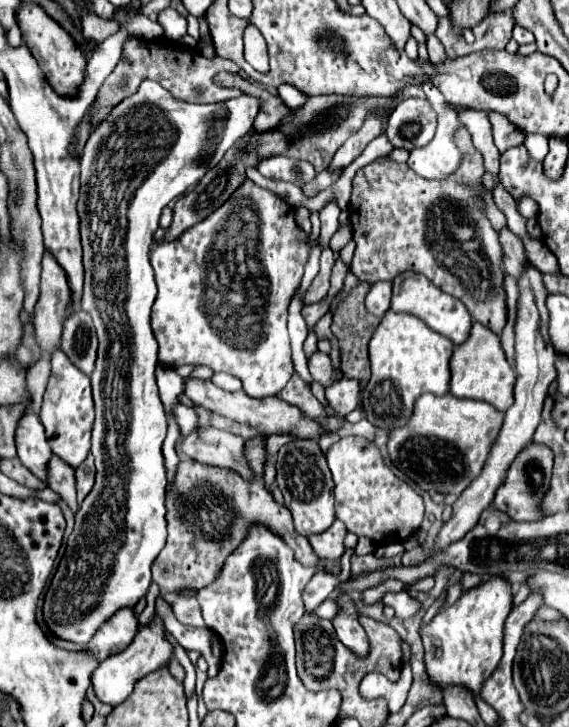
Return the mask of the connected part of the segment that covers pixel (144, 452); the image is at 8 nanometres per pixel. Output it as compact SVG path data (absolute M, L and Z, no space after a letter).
M144 79L138 87L138 91L130 97L126 97L124 101L120 101L112 113L100 123L100 127L92 133L92 137L88 139L84 151L82 151L82 195L78 201L78 215L80 215L80 227L82 227L82 247L84 247L84 267L86 267L86 279L84 279L84 295L82 295L82 309L90 311L96 331L98 331L98 359L96 359L96 369L92 373L92 393L94 393L94 403L96 403L96 421L94 421L94 431L92 431L92 455L96 457L96 483L94 489L86 495L86 499L82 501L80 509L76 511L76 525L72 535L68 537L66 543L66 551L64 557L58 563L58 569L50 581L50 587L44 595L44 605L42 605L42 617L50 629L52 635L64 639L64 641L72 641L76 645L86 645L92 635L100 629L100 625L110 619L118 609L122 607L134 607L138 603L138 599L142 595L146 595L148 585L152 581L150 575L150 567L154 563L154 559L158 557L158 553L162 551L162 547L166 545L166 507L164 507L164 495L166 495L166 467L164 467L164 455L162 455L162 443L166 439L166 413L162 407L162 401L158 397L158 385L156 385L156 365L158 365L158 343L152 335L150 329L150 307L156 299L156 283L154 283L154 273L152 273L152 265L150 265L150 245L152 245L152 235L158 229L158 219L162 209L176 197L180 197L190 185L196 185L208 169L212 169L222 157L224 153L240 139L244 137L250 129L252 123L258 115L262 107L262 101L258 97L246 95L242 93L236 99L228 99L224 103L214 103L214 105L192 105L192 103L184 103L178 101L170 95L170 91L166 91L158 81L152 79Z

